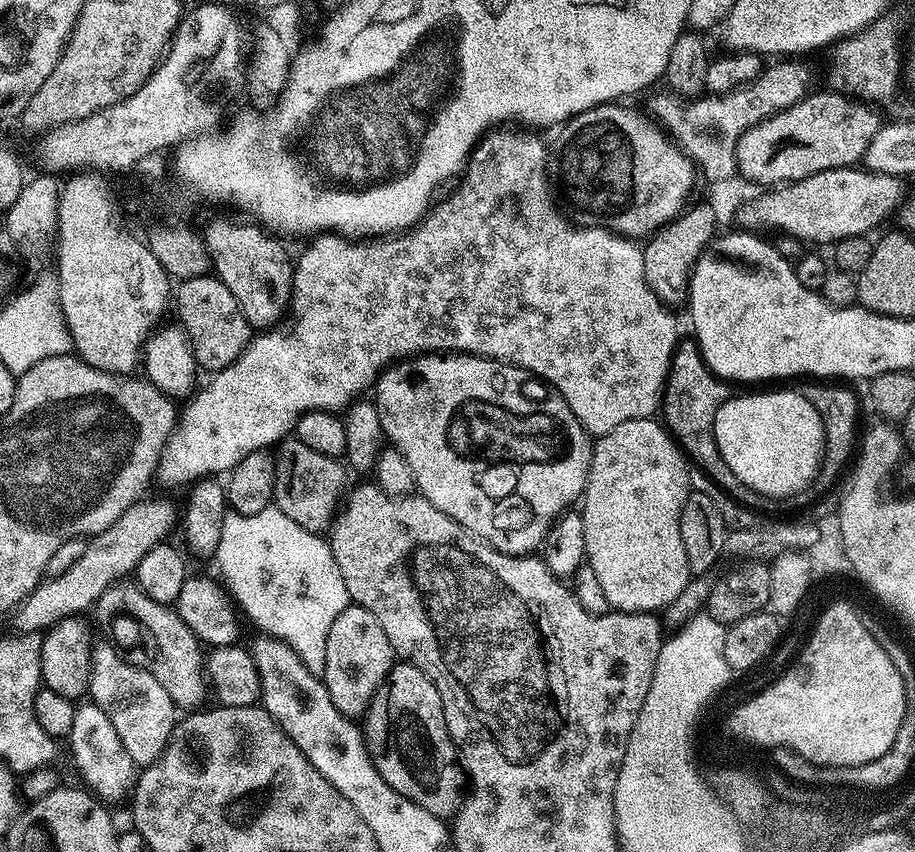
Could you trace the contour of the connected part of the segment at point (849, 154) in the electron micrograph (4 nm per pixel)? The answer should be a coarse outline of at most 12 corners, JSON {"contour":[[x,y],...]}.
{"contour":[[831,90],[747,128],[737,173],[783,186],[859,165],[881,117]]}

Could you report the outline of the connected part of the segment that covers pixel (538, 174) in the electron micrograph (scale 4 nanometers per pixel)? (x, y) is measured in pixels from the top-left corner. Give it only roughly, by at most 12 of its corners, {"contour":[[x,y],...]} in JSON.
{"contour":[[494,130],[456,193],[317,235],[292,328],[183,405],[155,479],[227,474],[425,354],[525,368],[592,438],[678,343],[639,243]]}

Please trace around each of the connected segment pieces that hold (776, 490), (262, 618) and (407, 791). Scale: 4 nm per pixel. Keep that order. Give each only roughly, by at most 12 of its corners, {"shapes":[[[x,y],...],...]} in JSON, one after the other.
{"shapes":[[[800,390],[735,396],[710,420],[720,457],[777,502],[820,468]],[[230,510],[214,564],[261,633],[323,673],[350,603],[331,543]],[[393,663],[362,717],[384,781],[455,817],[466,773],[442,698]]]}

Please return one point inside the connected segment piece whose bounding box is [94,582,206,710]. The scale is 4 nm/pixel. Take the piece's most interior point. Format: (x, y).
(171, 651)

